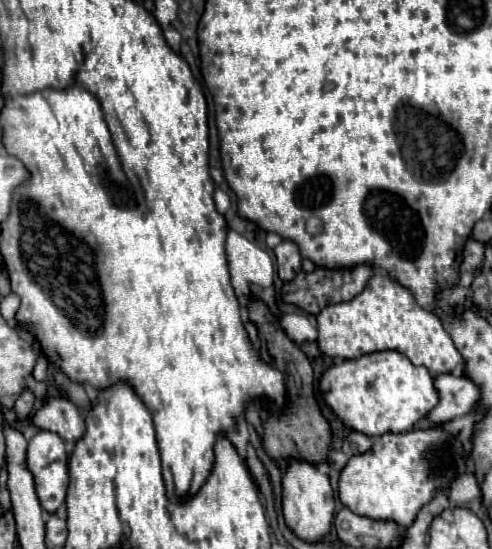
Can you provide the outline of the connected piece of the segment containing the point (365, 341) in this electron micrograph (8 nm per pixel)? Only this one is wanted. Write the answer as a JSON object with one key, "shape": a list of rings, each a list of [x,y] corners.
{"shape":[[[375,272],[369,278],[365,290],[353,300],[325,306],[317,316],[317,330],[319,330],[317,338],[319,350],[331,358],[359,358],[363,354],[371,354],[377,350],[397,350],[405,354],[415,366],[425,366],[431,374],[449,374],[457,364],[463,362],[459,350],[453,344],[453,338],[443,328],[441,320],[435,314],[421,308],[407,288],[403,288],[399,282],[391,280],[383,272]]]}

